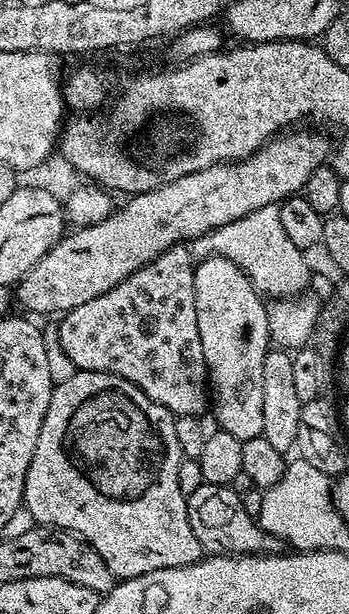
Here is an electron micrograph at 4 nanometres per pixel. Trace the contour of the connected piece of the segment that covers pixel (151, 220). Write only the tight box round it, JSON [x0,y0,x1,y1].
[17,129,332,316]

